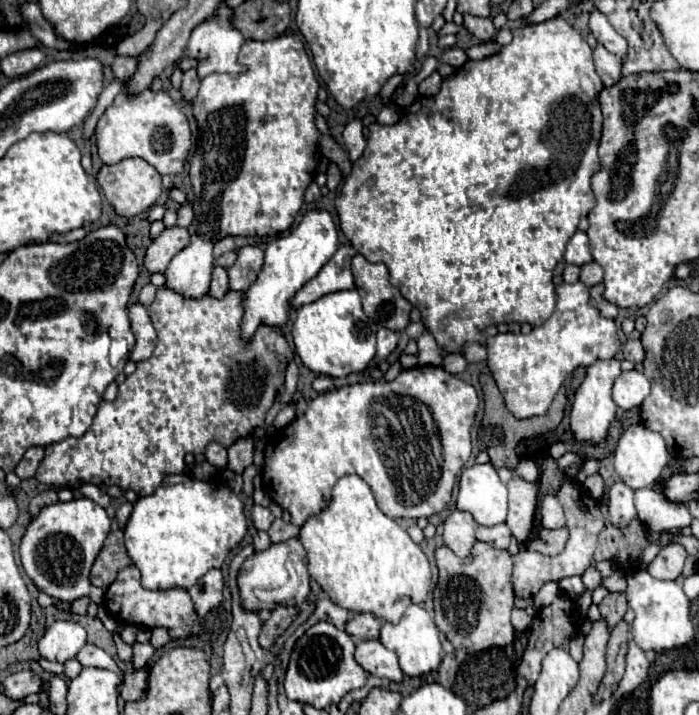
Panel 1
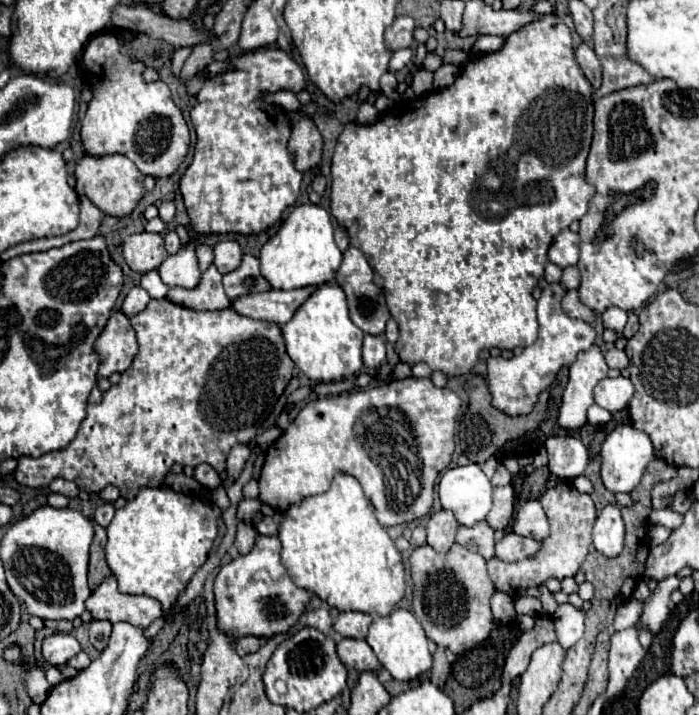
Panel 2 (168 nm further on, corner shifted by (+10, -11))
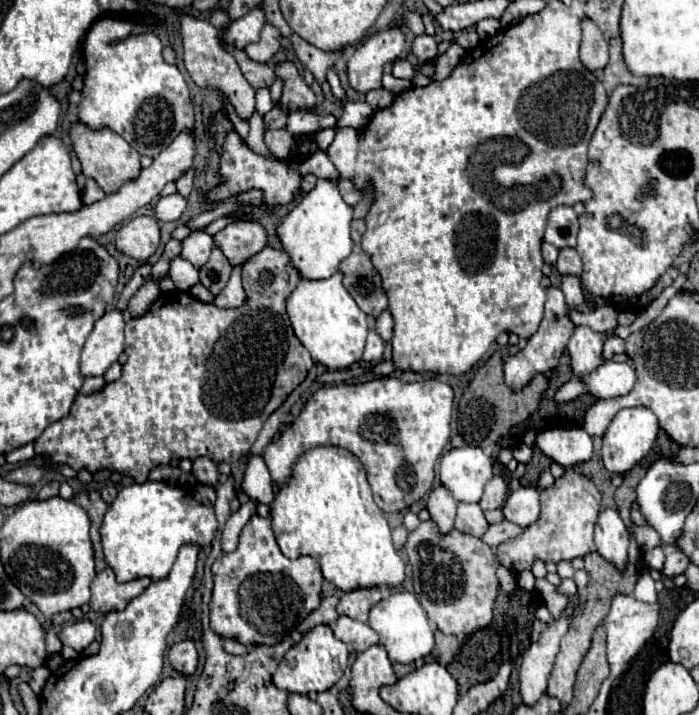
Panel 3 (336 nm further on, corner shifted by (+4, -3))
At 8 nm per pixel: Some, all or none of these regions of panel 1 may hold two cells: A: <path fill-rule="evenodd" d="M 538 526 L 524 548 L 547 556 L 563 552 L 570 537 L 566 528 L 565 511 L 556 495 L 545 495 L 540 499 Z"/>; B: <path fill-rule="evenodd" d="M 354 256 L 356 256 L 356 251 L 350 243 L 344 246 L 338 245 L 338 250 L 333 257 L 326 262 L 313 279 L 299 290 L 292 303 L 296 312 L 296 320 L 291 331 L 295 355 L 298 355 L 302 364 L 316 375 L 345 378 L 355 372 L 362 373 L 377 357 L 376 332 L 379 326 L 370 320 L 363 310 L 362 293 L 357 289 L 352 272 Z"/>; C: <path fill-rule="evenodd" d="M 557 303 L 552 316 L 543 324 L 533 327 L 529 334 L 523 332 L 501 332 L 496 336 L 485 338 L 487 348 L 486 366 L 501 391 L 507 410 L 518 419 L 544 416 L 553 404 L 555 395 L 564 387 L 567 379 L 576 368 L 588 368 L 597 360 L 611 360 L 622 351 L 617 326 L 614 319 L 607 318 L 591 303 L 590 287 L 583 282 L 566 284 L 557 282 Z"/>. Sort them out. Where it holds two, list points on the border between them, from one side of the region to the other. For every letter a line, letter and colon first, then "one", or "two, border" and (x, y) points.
A: two, border (538, 526), (548, 528), (565, 527)
B: two, border (356, 289), (341, 289), (325, 293), (313, 301), (304, 303), (295, 310)
C: one

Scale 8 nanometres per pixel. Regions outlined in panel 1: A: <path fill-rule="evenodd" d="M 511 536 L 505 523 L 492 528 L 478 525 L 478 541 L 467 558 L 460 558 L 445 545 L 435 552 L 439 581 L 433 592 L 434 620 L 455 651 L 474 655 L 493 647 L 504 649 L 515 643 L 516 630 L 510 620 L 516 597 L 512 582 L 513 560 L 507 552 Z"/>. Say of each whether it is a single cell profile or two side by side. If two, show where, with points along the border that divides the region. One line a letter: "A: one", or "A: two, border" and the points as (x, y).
A: two, border (478, 541), (491, 543), (495, 547), (506, 550)

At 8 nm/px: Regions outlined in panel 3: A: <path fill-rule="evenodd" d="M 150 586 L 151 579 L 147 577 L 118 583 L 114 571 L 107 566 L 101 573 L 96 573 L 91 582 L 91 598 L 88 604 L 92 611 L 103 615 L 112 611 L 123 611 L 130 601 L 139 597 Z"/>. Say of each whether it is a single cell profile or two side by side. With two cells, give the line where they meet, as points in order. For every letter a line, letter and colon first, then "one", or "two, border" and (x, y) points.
A: one

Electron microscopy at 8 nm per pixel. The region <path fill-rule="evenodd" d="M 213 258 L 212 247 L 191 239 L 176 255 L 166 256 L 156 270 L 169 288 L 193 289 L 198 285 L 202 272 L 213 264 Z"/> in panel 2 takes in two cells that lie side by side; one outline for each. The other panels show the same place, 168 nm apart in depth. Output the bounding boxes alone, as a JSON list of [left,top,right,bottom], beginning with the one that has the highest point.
[[156,239,202,289],[196,244,213,272]]

